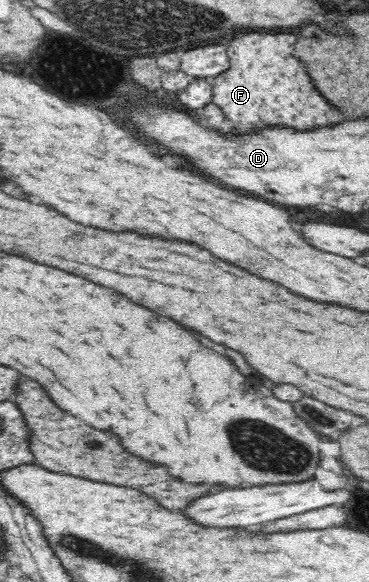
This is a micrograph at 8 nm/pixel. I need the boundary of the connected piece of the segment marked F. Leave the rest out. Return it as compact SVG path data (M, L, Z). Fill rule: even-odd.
M236 33L228 43L232 65L210 81L213 101L232 119L238 133L266 125L312 129L344 121L344 115L316 91L304 63L292 55L294 43L292 33Z

